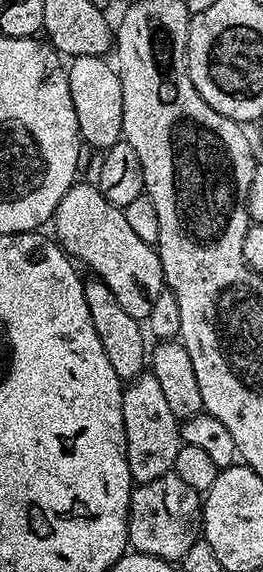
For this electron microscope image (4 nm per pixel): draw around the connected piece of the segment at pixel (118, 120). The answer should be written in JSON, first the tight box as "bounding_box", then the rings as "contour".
{"bounding_box":[66,57,123,151],"contour":[[[77,57],[66,66],[69,95],[77,111],[79,136],[95,151],[110,149],[123,136],[123,100],[119,74],[105,62],[103,57]]]}

